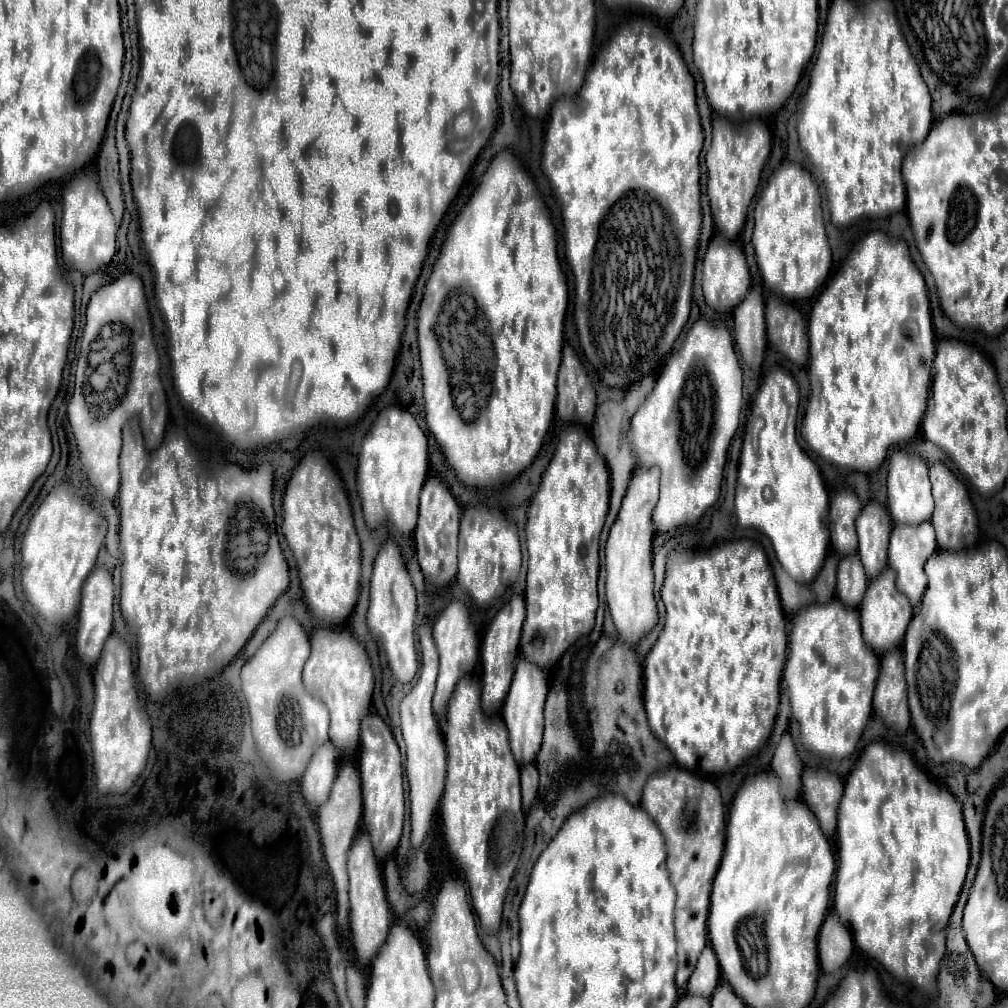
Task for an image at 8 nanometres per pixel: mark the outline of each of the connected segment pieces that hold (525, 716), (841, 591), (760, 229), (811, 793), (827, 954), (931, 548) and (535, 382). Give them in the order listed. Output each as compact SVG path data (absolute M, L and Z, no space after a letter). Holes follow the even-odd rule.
M519 658L509 696L503 704L503 722L509 730L511 752L519 766L535 762L535 756L539 754L539 748L543 744L543 704L547 698L547 690L549 690L547 672L543 672L539 666L531 664L529 660Z
M857 554L845 556L837 568L837 600L847 608L859 608L863 592L867 590L867 574Z
M783 162L769 178L755 204L753 246L765 286L789 302L809 300L821 290L832 271L832 257L817 182L799 164Z
M805 768L801 798L813 810L821 830L829 838L833 838L837 832L837 810L841 796L843 782L835 774L827 770Z
M835 914L827 916L819 932L819 960L825 974L833 974L841 968L853 952L853 940L849 930L839 922Z
M923 522L919 526L893 526L891 546L889 546L889 568L895 570L899 590L911 600L911 606L919 606L919 600L927 588L927 576L923 572L923 566L927 558L935 552L937 552L937 542L931 522Z
M503 150L493 158L493 162L481 178L479 188L451 226L441 246L441 254L433 266L431 278L427 280L425 294L417 312L425 420L447 464L467 488L479 490L501 488L505 484L511 484L539 454L543 438L553 420L557 394L555 380L563 348L565 310L567 280L559 266L555 226L551 222L549 210L543 206L539 192L535 190L535 182L521 166L521 162L513 156L513 152ZM487 396L489 418L475 418L479 416L479 412L483 412Z

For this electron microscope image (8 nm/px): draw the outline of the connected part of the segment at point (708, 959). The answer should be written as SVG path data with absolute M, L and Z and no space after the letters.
M705 946L703 954L699 956L697 968L689 978L689 986L687 986L687 994L691 996L703 996L703 998L711 998L711 992L715 992L715 984L719 984L719 966L717 966L717 958L711 946Z

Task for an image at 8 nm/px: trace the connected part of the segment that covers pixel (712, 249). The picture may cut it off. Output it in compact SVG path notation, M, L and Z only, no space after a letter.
M715 236L703 260L703 296L707 306L715 312L731 312L743 300L749 288L751 288L751 276L741 246L737 242L729 242L721 236Z

